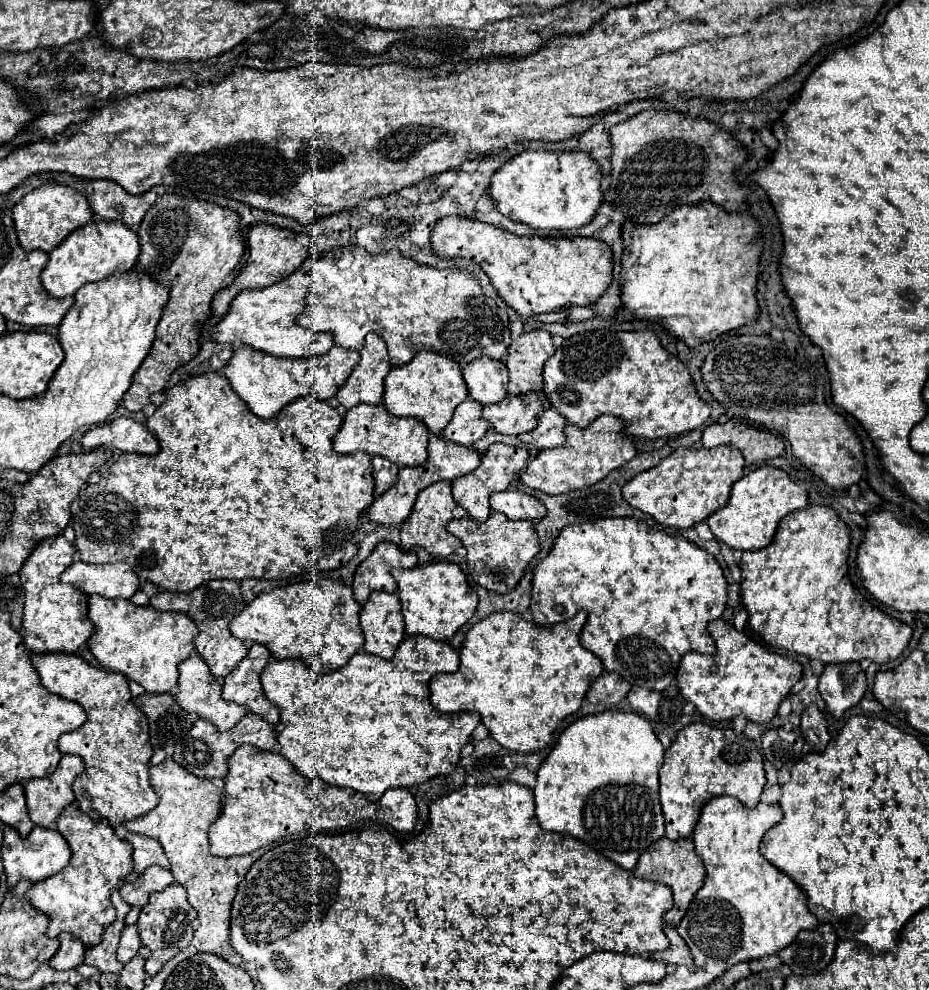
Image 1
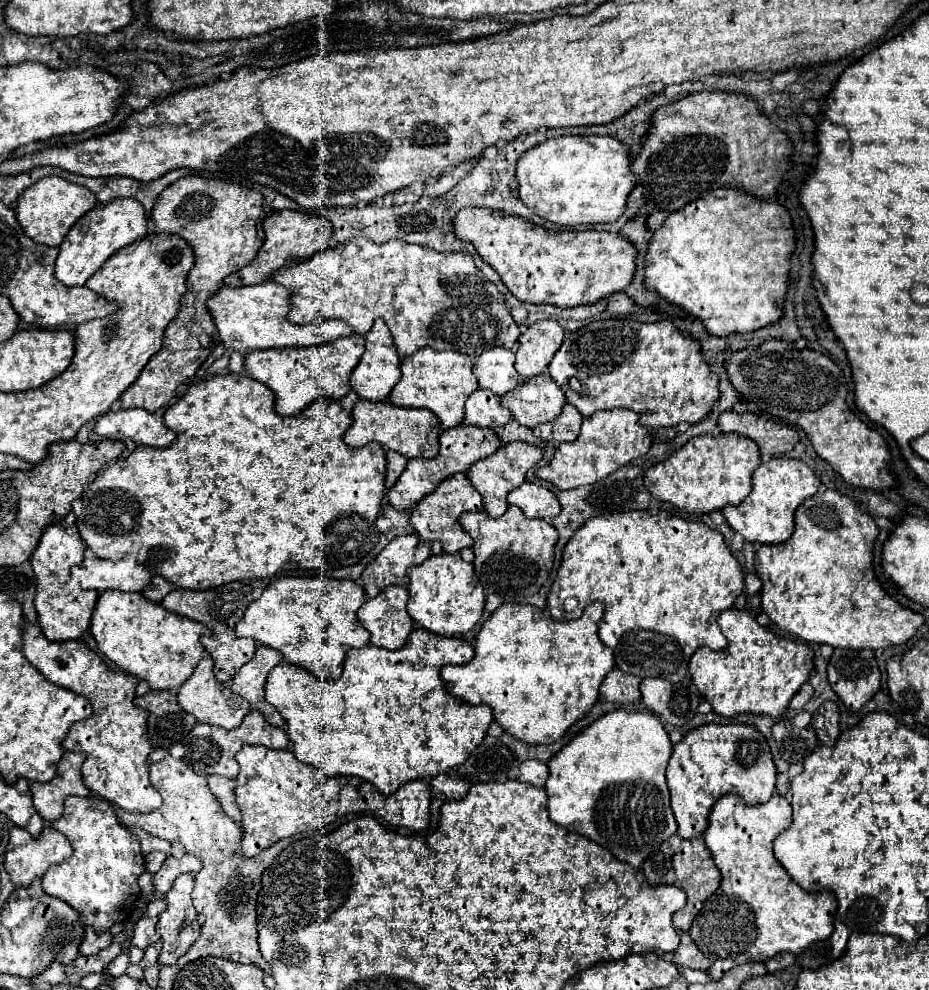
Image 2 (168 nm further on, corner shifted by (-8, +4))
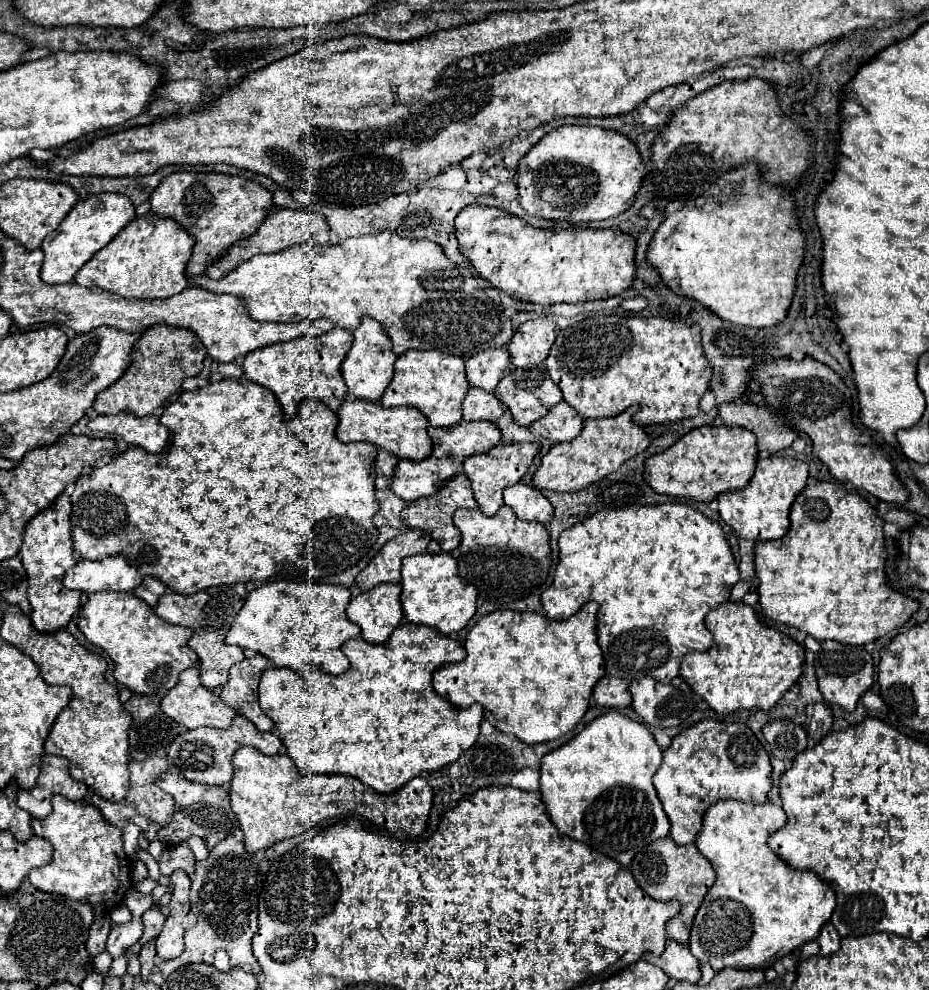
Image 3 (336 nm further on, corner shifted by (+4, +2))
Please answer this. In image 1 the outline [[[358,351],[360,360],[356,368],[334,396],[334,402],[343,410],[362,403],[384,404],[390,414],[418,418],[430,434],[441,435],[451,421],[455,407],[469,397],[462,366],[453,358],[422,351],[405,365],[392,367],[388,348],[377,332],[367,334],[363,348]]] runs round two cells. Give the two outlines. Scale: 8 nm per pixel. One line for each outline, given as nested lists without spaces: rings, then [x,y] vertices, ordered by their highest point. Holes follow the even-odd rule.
[[[371,332],[365,337],[363,348],[359,351],[360,360],[353,373],[349,375],[343,386],[339,387],[334,402],[339,403],[343,410],[353,408],[359,404],[382,404],[384,394],[384,381],[392,369],[388,348],[383,338],[377,332]]]
[[[422,351],[403,366],[392,367],[385,377],[382,404],[396,417],[414,417],[424,422],[430,434],[441,435],[451,421],[455,407],[469,397],[462,366],[453,358]]]

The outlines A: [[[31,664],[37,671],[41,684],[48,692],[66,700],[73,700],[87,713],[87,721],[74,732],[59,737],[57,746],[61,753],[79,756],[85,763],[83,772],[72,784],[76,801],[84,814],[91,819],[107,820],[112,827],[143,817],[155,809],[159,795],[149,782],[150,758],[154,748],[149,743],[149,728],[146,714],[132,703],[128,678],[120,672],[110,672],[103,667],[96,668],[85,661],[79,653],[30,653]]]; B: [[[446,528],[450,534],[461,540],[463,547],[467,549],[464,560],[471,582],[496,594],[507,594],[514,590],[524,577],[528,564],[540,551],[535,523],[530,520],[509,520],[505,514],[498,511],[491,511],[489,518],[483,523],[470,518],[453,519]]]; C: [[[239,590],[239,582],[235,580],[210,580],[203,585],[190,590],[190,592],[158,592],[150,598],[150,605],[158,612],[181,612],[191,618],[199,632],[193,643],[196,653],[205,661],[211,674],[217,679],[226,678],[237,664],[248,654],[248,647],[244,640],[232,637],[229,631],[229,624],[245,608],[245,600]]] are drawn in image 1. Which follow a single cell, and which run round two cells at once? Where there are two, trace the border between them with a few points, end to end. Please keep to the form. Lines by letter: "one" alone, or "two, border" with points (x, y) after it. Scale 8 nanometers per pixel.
A: one
B: one
C: one

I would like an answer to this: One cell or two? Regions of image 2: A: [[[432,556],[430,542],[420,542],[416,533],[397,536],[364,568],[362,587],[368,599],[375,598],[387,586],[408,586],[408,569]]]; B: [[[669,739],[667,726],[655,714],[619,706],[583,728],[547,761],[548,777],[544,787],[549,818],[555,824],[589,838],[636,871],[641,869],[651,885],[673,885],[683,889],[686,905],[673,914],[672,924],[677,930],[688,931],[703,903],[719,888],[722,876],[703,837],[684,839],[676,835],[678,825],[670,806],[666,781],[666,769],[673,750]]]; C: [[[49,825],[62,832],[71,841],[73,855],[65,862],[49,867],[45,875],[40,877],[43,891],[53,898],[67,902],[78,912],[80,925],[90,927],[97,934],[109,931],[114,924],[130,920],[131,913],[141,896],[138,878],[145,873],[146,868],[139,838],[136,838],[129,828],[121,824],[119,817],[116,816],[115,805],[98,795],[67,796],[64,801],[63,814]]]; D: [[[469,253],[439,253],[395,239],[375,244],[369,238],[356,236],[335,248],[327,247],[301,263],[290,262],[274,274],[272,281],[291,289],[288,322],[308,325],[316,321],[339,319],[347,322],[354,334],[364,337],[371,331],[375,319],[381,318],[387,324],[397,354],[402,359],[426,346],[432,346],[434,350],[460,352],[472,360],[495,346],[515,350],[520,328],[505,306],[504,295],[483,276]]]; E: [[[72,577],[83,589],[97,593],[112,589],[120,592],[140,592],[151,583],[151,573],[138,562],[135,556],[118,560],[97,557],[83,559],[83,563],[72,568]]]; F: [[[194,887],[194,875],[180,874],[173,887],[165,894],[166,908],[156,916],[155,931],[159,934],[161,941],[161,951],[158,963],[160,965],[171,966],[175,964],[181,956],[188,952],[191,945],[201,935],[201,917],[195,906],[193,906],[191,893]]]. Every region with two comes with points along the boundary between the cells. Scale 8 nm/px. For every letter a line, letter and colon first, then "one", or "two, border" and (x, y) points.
A: one
B: two, border (675, 835), (671, 835), (663, 841), (642, 862), (641, 868)
C: one
D: one
E: one
F: one

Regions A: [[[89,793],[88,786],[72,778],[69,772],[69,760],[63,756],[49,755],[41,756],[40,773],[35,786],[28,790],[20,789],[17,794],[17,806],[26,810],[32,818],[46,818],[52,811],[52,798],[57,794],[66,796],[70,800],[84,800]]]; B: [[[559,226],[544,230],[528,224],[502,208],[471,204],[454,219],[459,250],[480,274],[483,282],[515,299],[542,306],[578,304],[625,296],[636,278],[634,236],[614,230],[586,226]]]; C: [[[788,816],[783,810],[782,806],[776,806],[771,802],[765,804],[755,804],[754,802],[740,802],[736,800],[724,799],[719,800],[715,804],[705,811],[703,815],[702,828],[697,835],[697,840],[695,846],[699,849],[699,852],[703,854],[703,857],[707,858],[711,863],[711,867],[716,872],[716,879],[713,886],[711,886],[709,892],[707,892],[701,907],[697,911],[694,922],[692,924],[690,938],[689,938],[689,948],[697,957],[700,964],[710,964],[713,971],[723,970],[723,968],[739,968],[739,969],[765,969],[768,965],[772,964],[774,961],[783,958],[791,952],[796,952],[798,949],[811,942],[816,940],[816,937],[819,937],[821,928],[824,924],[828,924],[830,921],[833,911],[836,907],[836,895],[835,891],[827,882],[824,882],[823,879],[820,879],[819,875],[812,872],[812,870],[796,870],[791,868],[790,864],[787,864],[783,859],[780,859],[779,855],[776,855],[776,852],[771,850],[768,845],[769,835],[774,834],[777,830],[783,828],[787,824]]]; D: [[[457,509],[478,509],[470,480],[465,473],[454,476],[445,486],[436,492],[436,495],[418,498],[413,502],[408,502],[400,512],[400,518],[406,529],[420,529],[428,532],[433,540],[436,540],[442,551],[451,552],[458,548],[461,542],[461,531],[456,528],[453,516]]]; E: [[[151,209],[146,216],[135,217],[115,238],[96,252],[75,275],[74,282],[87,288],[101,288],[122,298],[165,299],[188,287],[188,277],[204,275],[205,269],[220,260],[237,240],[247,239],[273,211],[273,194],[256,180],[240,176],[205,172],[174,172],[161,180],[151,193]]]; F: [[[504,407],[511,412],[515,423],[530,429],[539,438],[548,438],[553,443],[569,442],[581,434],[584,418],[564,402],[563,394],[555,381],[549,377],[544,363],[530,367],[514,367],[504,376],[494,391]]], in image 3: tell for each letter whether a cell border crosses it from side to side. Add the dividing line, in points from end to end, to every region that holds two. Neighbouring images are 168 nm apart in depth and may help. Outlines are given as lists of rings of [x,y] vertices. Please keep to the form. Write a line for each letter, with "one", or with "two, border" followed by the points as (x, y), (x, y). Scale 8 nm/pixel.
A: one
B: one
C: one
D: one
E: two, border (151, 213), (173, 218), (194, 237), (191, 255), (185, 267), (185, 275), (187, 277)
F: two, border (563, 401), (559, 401), (541, 419), (536, 419), (528, 427)

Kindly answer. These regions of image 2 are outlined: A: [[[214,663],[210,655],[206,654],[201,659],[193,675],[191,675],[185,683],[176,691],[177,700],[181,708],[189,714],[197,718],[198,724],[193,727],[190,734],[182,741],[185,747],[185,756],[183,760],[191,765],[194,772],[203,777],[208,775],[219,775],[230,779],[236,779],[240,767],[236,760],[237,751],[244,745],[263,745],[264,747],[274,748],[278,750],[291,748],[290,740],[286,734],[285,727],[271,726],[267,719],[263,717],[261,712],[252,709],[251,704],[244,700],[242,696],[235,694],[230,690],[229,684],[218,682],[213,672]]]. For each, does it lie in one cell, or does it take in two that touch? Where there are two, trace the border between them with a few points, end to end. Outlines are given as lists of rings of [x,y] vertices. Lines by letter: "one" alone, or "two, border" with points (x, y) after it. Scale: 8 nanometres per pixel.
A: two, border (251, 708), (240, 724), (230, 729), (216, 724), (198, 722)

